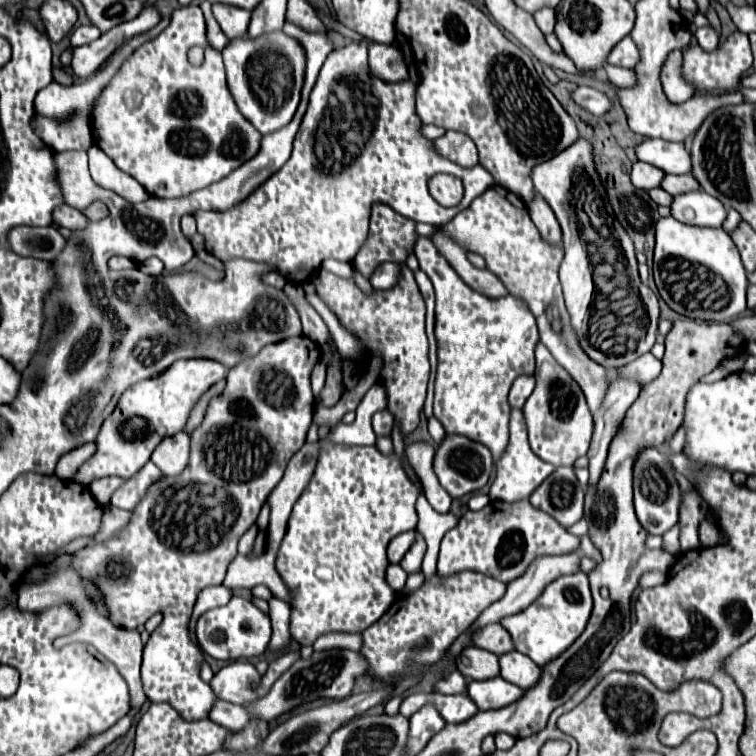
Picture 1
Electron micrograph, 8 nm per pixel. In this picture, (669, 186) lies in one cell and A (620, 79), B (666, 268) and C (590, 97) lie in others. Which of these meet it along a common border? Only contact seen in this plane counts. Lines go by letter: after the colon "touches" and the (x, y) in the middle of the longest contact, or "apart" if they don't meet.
A: apart
B: apart
C: apart

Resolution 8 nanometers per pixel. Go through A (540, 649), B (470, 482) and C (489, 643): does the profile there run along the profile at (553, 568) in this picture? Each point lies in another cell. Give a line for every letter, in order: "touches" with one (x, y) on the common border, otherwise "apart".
A: touches (539, 595)
B: apart
C: touches (485, 625)

